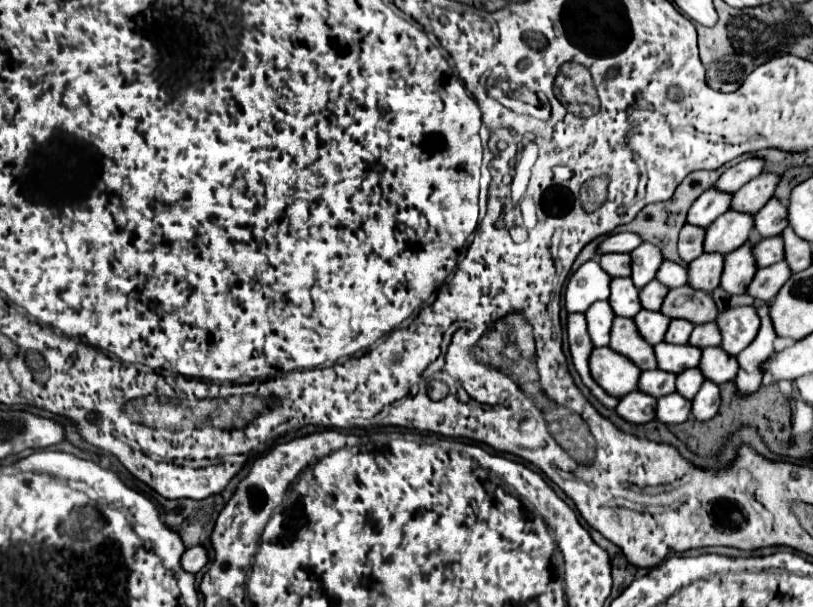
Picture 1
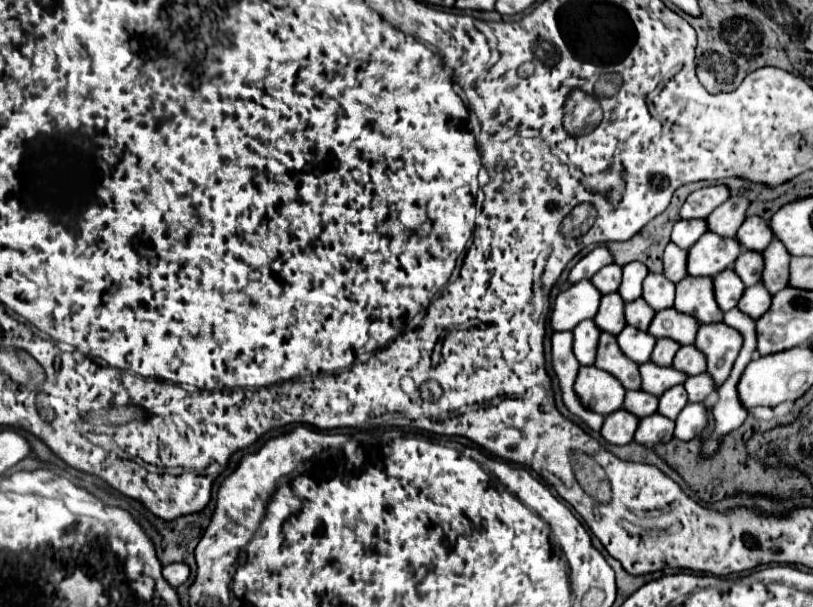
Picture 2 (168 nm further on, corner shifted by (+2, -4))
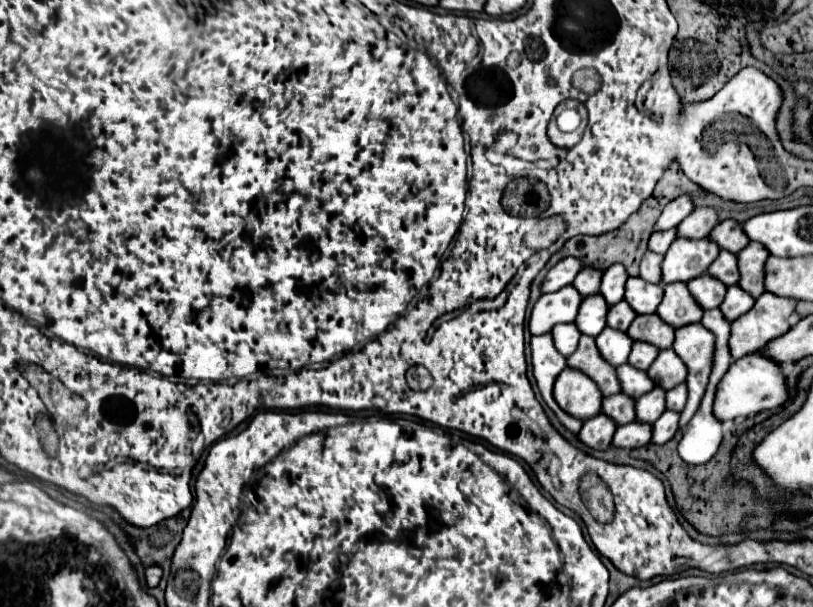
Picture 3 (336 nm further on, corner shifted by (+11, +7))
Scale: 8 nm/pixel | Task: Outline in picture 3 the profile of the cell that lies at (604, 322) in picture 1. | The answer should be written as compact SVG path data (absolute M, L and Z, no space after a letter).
M560 323L552 329L552 335L554 335L556 349L560 349L564 357L570 357L576 351L576 345L582 333L574 327L574 323Z

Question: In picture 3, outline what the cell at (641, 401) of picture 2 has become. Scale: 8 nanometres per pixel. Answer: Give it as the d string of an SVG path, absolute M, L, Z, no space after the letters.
M616 393L612 397L604 397L604 401L602 401L602 413L612 417L616 425L626 425L626 423L636 419L634 401L626 393Z

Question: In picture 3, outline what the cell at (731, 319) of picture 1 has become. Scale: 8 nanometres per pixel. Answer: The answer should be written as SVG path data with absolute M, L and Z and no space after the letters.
M692 323L692 325L684 325L684 329L676 329L674 351L688 367L688 377L686 377L688 401L682 411L680 427L684 427L692 419L692 415L696 413L704 397L708 377L712 373L712 345L714 345L712 331L704 329L704 325L700 323Z

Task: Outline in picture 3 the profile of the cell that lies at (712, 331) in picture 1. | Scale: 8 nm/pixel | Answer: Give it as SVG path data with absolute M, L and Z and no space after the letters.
M662 349L658 359L648 369L648 375L666 391L682 383L686 379L686 373L688 367L684 365L684 361L680 361L680 357L676 357L674 349Z

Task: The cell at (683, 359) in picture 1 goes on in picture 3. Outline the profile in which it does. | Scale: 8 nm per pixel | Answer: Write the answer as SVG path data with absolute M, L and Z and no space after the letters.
M620 365L618 369L618 379L622 383L622 391L626 395L630 395L632 399L638 399L642 397L644 393L648 393L654 385L652 385L652 377L648 377L646 371L640 371L632 365Z

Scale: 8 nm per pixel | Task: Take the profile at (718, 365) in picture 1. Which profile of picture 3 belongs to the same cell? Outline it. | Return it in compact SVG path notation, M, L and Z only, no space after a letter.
M676 385L676 389L670 389L666 393L666 409L674 409L674 411L682 411L686 405L686 395L688 395L688 387L684 385Z

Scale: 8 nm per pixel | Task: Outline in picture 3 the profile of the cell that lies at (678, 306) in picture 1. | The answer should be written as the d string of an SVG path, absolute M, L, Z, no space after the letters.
M656 313L638 315L626 333L634 341L648 341L648 343L656 345L658 349L672 347L672 337L674 337L672 325L664 325L664 321L660 321L660 317L656 317Z

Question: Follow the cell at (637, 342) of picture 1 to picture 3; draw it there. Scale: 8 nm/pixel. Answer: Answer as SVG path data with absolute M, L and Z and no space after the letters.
M582 335L580 345L574 351L574 355L568 357L568 367L580 369L590 379L596 381L602 395L612 395L620 391L620 381L616 377L616 367L608 365L604 357L600 357L600 351L596 349L596 339Z

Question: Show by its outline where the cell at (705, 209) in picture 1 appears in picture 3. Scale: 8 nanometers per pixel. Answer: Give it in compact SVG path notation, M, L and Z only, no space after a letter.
M672 227L672 229L664 231L664 233L652 233L648 249L656 251L656 253L666 253L674 239L676 239L676 227Z

